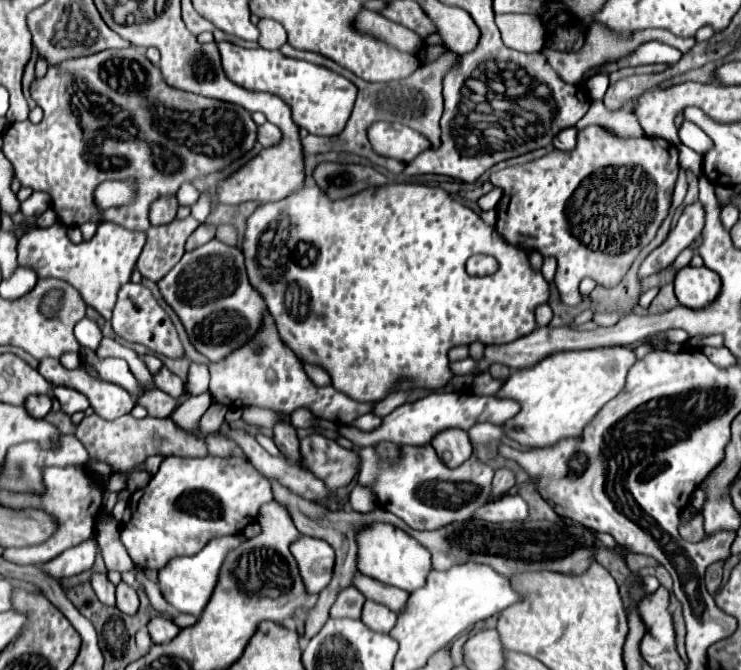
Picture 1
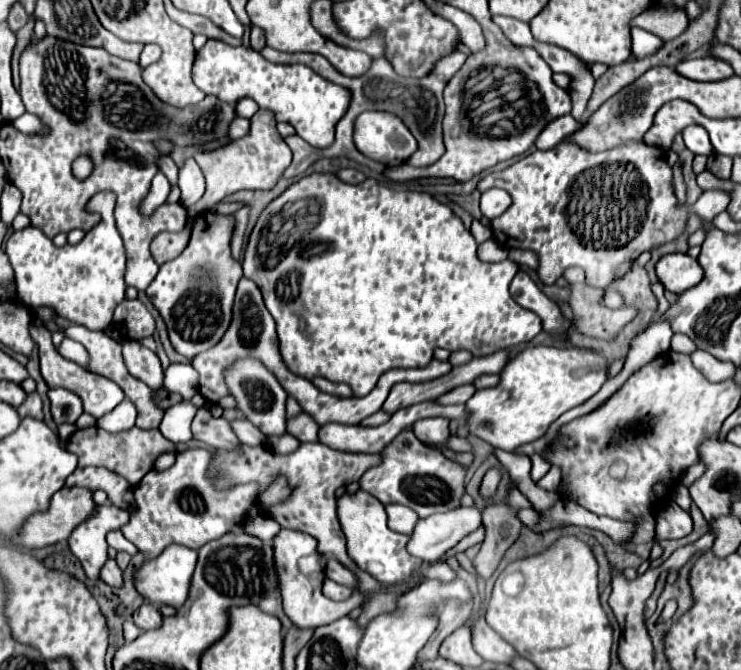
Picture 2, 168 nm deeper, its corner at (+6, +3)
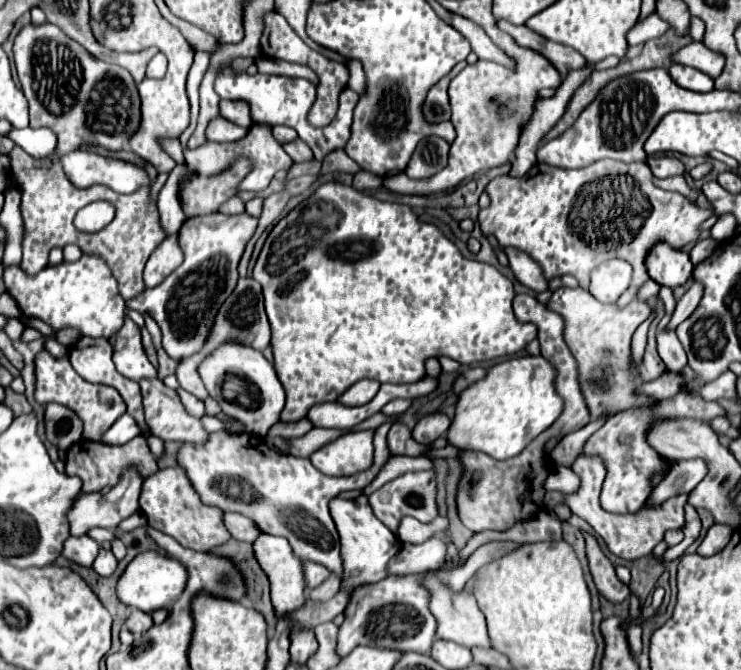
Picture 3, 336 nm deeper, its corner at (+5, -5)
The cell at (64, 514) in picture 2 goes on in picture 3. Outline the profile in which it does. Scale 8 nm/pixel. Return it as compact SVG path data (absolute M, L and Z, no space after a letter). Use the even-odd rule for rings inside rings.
M126 471L116 487L112 487L108 493L80 493L78 499L70 505L66 517L70 525L70 535L72 537L82 537L94 527L104 527L112 529L116 527L122 519L130 517L134 511L138 511L138 493L142 487L142 477L136 471Z

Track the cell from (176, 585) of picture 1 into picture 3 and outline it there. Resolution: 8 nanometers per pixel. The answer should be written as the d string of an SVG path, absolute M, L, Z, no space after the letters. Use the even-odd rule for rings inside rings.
M146 551L146 553L136 555L132 563L126 567L124 575L120 577L118 599L140 611L154 613L156 609L164 609L172 601L176 601L182 595L182 591L186 589L186 581L188 581L188 569L182 565L182 561L160 555L156 551Z

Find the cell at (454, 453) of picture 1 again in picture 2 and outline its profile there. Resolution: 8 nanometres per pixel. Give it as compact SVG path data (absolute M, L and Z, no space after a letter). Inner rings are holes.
M445 417L421 419L421 421L417 421L417 425L413 425L413 433L421 443L441 445L451 435L449 433L449 419L445 419Z

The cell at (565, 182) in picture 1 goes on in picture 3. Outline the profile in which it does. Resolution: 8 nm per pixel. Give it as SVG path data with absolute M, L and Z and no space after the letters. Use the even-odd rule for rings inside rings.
M602 159L602 161L596 161L588 167L582 167L582 169L562 169L562 167L550 167L546 163L538 163L536 169L532 171L532 175L526 175L526 177L510 177L510 175L502 175L502 177L496 177L488 183L486 187L486 193L490 197L490 207L488 209L482 209L480 215L478 215L478 223L482 227L482 233L484 235L494 235L498 239L498 243L502 247L514 247L514 249L520 249L524 253L528 253L540 267L542 267L542 273L544 277L550 281L554 277L560 277L560 275L574 275L578 281L580 281L580 287L582 289L588 289L590 287L590 271L594 267L598 267L602 261L606 259L628 259L628 263L634 267L634 281L638 285L632 285L632 293L642 285L646 283L650 277L648 277L648 271L646 271L646 253L656 245L656 243L668 243L672 247L678 247L682 249L684 245L688 243L694 243L698 241L698 235L700 235L700 225L714 215L714 209L702 209L694 203L690 203L684 195L680 193L672 193L672 191L664 191L660 187L654 185L654 175L650 171L650 167L646 163L622 163L622 161L614 161L614 159Z

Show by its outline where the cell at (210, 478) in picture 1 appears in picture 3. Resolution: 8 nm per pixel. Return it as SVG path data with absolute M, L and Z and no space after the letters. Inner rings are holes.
M180 465L166 467L154 473L150 479L144 479L140 491L140 509L146 513L150 527L174 537L182 547L194 551L210 551L218 545L224 545L232 537L224 525L224 511L200 501L186 471Z

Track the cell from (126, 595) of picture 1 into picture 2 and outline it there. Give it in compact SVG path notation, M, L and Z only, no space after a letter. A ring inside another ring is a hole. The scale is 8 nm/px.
M111 557L105 561L99 577L101 577L107 585L111 585L111 587L121 587L121 583L123 583L121 569L119 569L119 565L115 563L115 559L111 559Z

